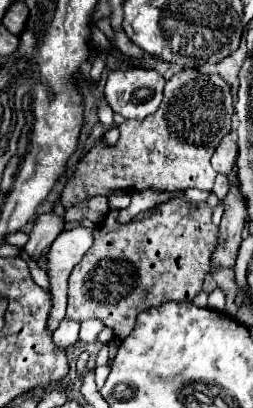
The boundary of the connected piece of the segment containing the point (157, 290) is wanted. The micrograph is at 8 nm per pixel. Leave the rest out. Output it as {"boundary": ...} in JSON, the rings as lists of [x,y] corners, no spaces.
{"boundary":[[[174,198],[170,202],[164,202],[156,208],[156,214],[152,214],[150,218],[138,222],[130,220],[124,226],[116,222],[116,216],[118,216],[116,210],[108,212],[104,224],[100,224],[98,230],[94,232],[92,248],[74,266],[68,278],[66,316],[78,322],[86,318],[98,318],[104,322],[104,326],[112,328],[120,340],[124,340],[132,332],[138,312],[150,306],[164,304],[168,300],[192,302],[192,298],[200,292],[204,278],[212,272],[210,254],[216,244],[214,238],[218,228],[210,220],[212,208],[206,202],[190,202],[186,198]]]}

